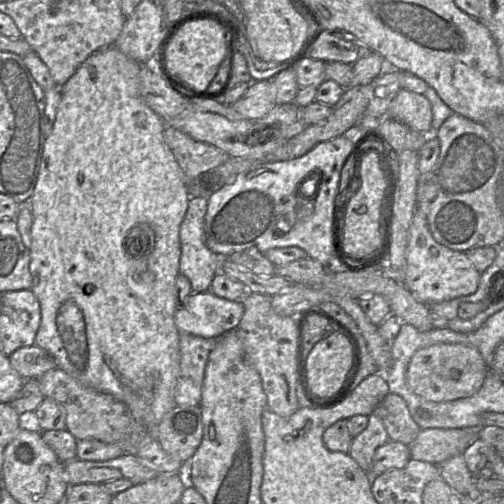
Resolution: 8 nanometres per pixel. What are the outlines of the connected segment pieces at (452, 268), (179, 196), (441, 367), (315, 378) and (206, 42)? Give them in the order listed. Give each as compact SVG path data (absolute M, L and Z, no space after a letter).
M424 197L417 201L409 230L403 284L419 301L429 304L473 294L478 288L480 276L481 273L473 266L465 252L452 250L433 238Z
M115 46L89 56L60 88L61 99L51 133L45 139L40 169L29 207L33 215L30 246L30 273L33 294L39 301L41 321L35 342L55 360L57 367L79 383L112 395L125 403L134 419L134 431L114 443L98 440L77 440L77 459L107 461L125 455L137 455L147 435L155 438L155 430L162 418L177 405L174 394L180 372L180 332L175 325L175 312L179 308L175 281L179 275L181 243L180 226L188 209L189 193L182 178L182 170L172 151L164 141L166 122L147 106L140 94L141 64L123 54Z
M437 343L419 349L410 359L407 382L417 395L433 402L467 398L482 387L489 369L477 348L459 343Z
M334 332L326 339L320 340L307 354L306 373L311 391L325 399L334 398L344 387L352 366L352 346L341 332Z
M196 20L184 25L170 43L166 64L170 72L186 87L197 93L207 92L226 57L224 28L212 20Z

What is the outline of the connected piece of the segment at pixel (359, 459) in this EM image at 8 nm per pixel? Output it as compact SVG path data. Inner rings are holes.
M372 413L368 416L366 428L352 438L348 454L357 462L362 470L370 475L376 449L389 440L382 420Z

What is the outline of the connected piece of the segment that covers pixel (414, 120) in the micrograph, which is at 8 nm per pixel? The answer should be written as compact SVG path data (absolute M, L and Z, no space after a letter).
M401 89L388 107L387 116L409 128L432 135L432 108L424 94Z

